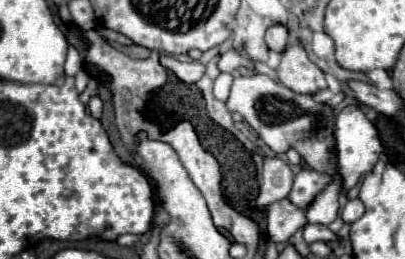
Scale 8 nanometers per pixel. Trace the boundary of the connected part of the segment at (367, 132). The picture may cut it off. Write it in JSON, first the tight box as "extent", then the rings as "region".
{"extent":[334,106,384,192],"region":[[[346,106],[334,120],[334,142],[336,142],[336,170],[342,176],[342,192],[348,192],[360,176],[372,170],[372,166],[378,162],[378,156],[384,152],[382,142],[378,138],[378,130],[374,124],[364,116],[364,112],[358,106]]]}

